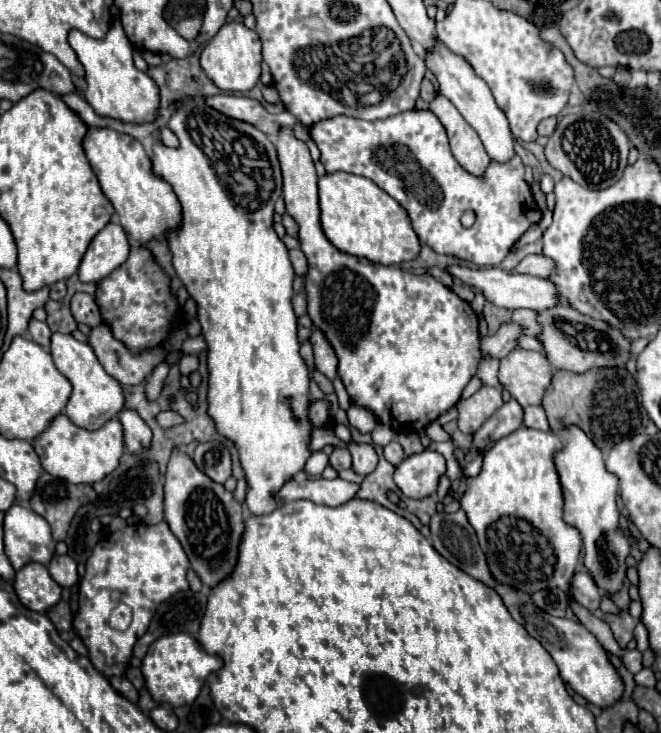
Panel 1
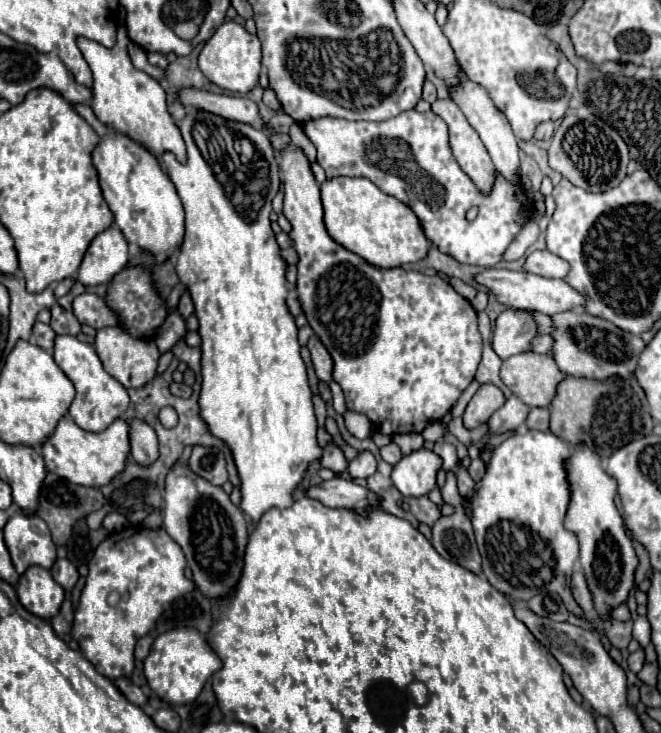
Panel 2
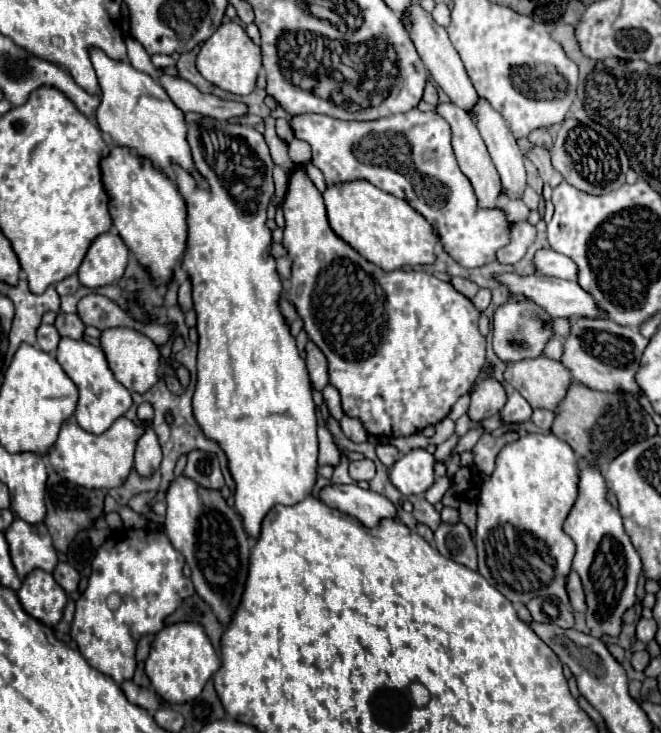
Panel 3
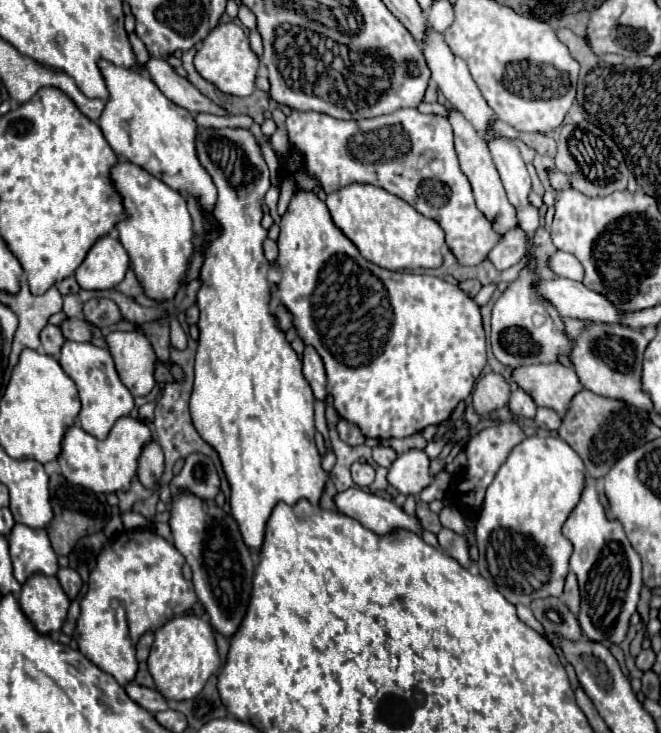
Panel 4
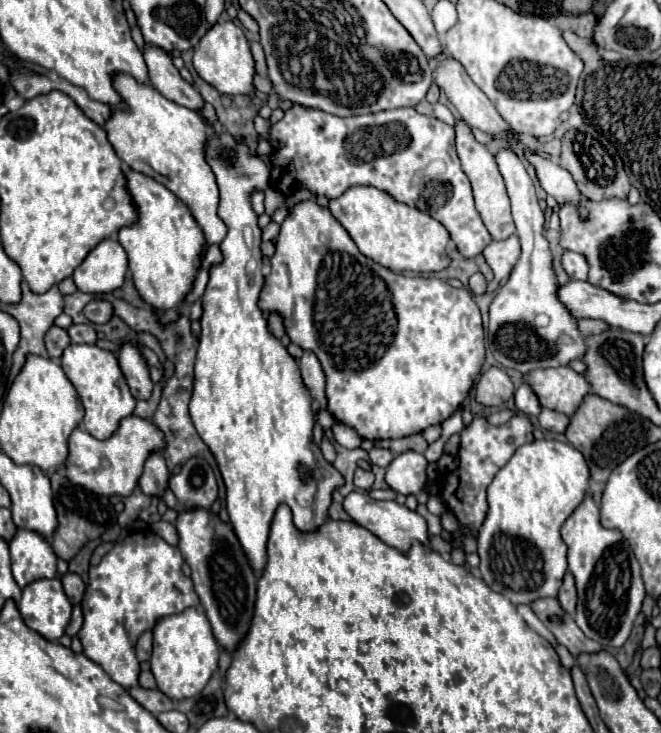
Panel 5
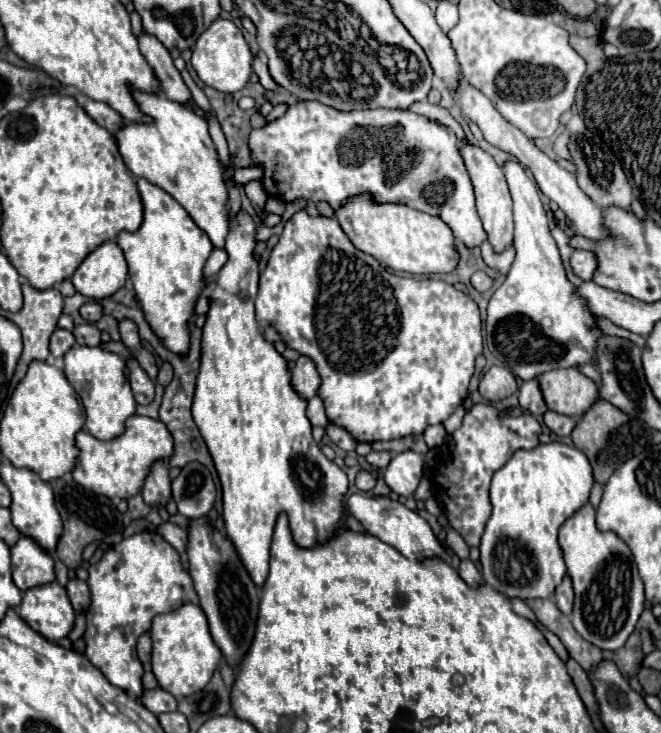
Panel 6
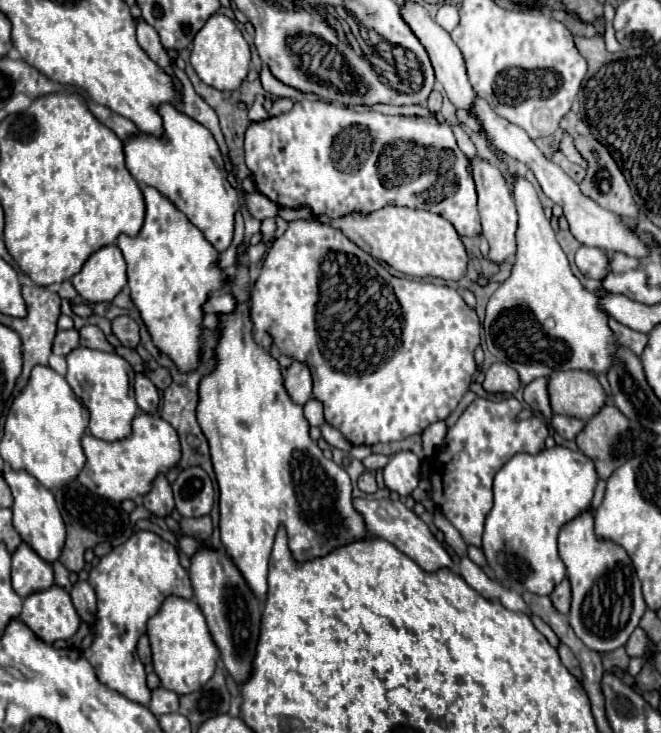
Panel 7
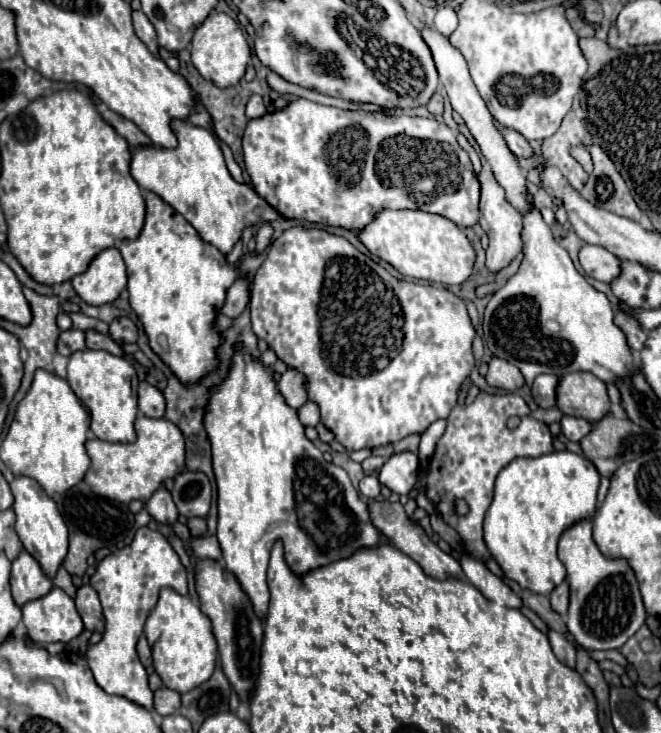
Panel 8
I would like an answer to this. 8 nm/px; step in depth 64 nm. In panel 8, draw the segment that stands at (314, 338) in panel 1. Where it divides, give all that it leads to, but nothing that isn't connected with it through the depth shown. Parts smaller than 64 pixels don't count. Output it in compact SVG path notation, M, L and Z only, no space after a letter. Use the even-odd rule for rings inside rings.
M288 368L288 370L280 376L276 388L278 388L280 394L284 396L286 404L292 406L292 408L300 408L300 406L308 400L308 398L306 398L306 390L304 390L304 376L302 376L300 372L292 370L292 368Z

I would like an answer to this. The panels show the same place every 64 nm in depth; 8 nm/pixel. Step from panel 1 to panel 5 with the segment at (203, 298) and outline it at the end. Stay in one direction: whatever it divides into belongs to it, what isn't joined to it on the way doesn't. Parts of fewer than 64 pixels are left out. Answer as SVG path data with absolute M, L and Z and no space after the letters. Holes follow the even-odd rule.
M222 132L222 136L208 136L206 160L216 174L216 182L220 188L218 214L228 226L228 234L220 244L224 260L222 264L212 266L210 282L204 292L204 314L200 320L202 332L196 356L196 378L194 394L190 400L190 414L200 438L204 438L206 446L212 450L218 462L226 486L226 510L230 516L230 526L232 530L236 530L236 538L240 538L240 546L244 554L248 554L248 562L252 562L252 568L256 570L256 578L260 578L260 574L264 572L264 562L268 560L266 544L276 508L280 504L290 506L294 526L300 532L318 530L324 522L330 520L332 492L344 486L344 476L322 456L320 448L314 444L312 398L302 384L296 360L268 332L266 318L258 308L258 294L264 284L260 252L262 240L258 216L254 214L250 204L250 194L254 190L268 188L270 170L264 160L248 154L246 144L236 142L226 132Z

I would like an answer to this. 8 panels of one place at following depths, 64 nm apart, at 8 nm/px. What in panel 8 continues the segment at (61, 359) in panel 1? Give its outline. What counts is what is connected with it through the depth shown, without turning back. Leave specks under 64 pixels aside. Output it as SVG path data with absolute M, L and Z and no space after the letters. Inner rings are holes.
M104 350L74 352L68 362L68 384L72 392L92 414L92 432L96 438L106 442L134 442L136 430L134 420L138 414L136 394L136 370L120 356L112 356Z

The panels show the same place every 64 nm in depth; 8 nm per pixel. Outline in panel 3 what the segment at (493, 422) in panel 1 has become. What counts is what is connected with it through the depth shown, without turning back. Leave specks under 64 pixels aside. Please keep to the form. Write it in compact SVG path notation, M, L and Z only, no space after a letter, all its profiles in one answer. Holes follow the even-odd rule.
M512 392L508 396L506 406L500 410L504 422L508 424L520 424L520 422L528 422L532 416L532 406L528 406L528 400L522 398L520 392Z

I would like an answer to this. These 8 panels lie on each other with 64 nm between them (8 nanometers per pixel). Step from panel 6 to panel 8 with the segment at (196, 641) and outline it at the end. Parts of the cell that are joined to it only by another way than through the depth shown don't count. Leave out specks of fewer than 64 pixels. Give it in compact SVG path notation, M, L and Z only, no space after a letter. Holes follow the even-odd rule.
M172 588L160 590L158 602L146 618L144 636L152 648L154 670L166 688L184 694L212 676L216 666L216 638L208 616L190 596L182 596Z

